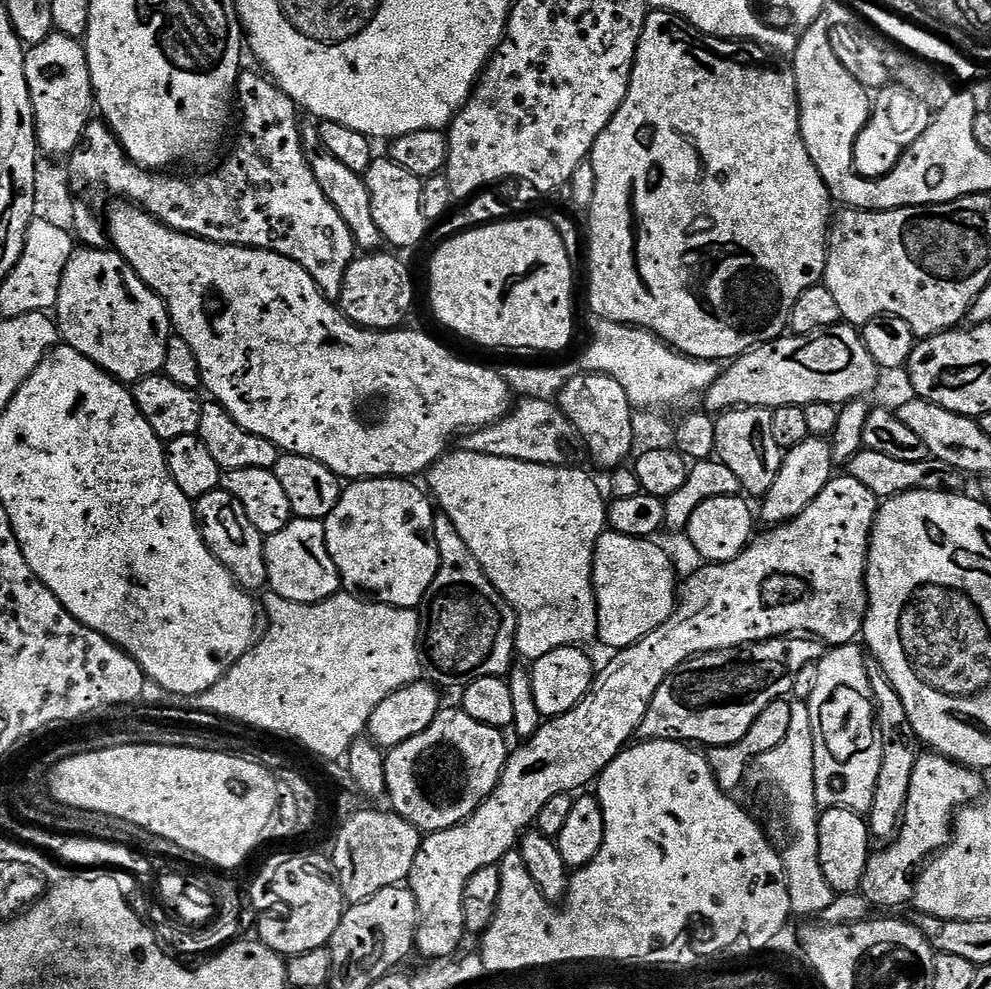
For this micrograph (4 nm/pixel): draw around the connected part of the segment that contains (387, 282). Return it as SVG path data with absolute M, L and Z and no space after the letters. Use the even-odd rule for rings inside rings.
M372 250L360 254L348 265L344 279L348 288L342 285L338 297L338 307L349 320L365 328L387 330L401 327L416 300L416 288L412 285L412 272L404 260L399 260L392 250Z

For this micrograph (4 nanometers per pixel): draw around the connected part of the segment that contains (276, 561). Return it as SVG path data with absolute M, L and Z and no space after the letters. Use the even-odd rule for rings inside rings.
M294 518L278 534L267 537L264 545L264 557L266 558L266 570L268 571L267 587L275 595L302 602L303 604L313 604L319 600L325 600L335 596L341 591L342 581L340 572L334 566L334 558L330 558L330 550L326 546L326 530L324 520L304 520Z

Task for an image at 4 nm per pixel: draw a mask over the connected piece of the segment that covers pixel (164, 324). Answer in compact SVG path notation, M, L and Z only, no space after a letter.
M80 246L73 251L62 274L54 309L63 343L77 348L117 380L132 386L136 381L164 372L168 340L174 335L168 306L152 287L132 269L128 259L108 246Z

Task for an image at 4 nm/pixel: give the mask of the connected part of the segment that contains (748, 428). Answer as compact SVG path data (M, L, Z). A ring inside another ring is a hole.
M729 408L719 413L716 421L716 456L738 476L741 489L749 497L767 497L774 478L778 478L785 449L774 442L771 408ZM749 492L749 493L748 493ZM752 495L752 496L751 496Z

